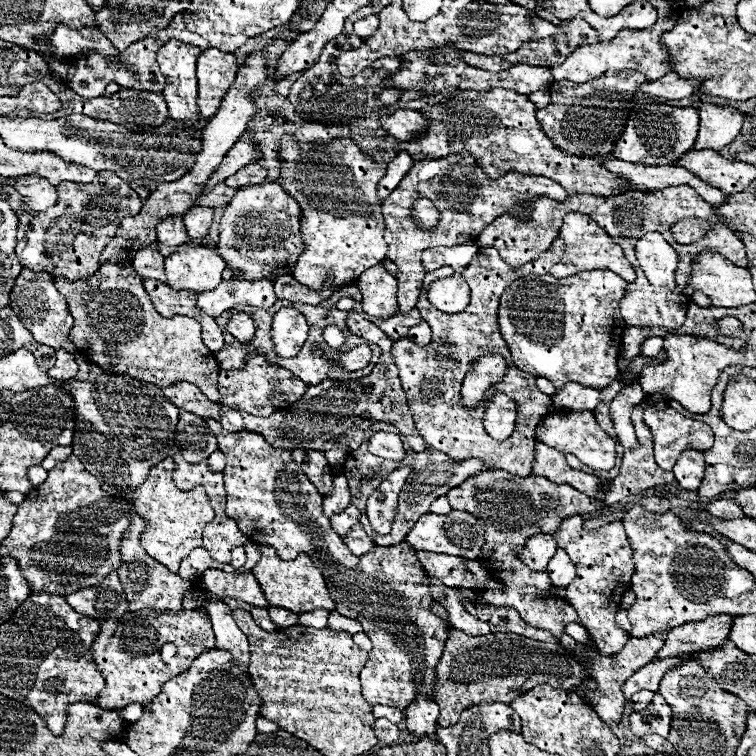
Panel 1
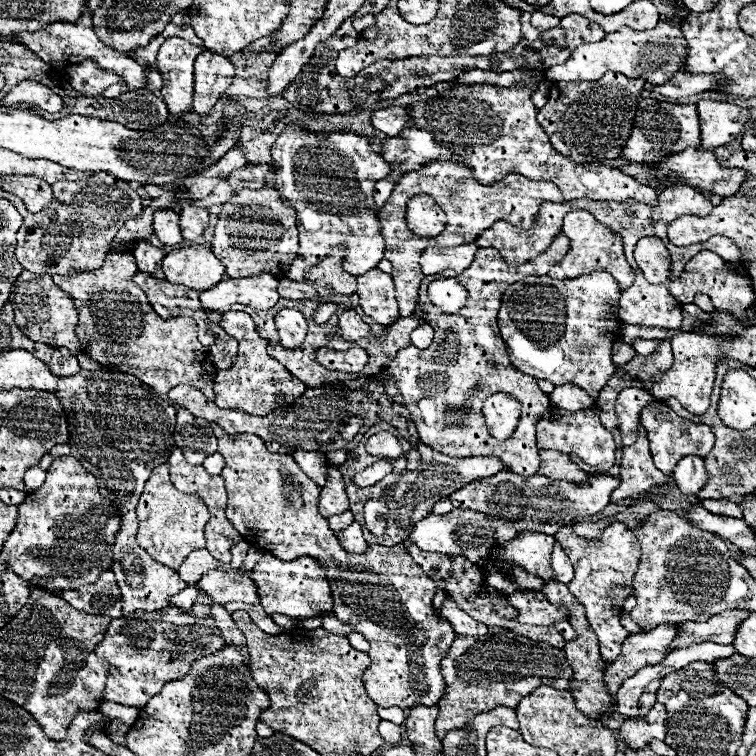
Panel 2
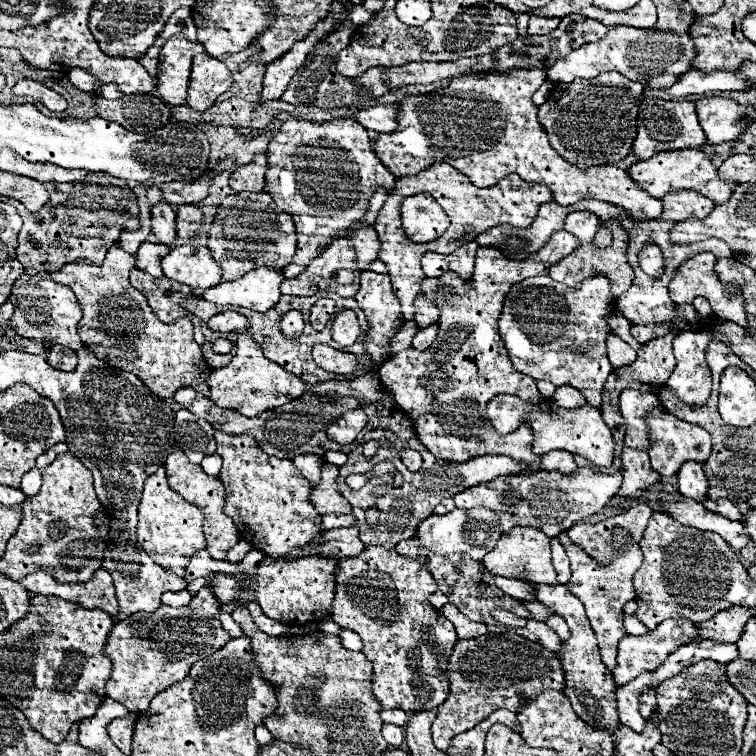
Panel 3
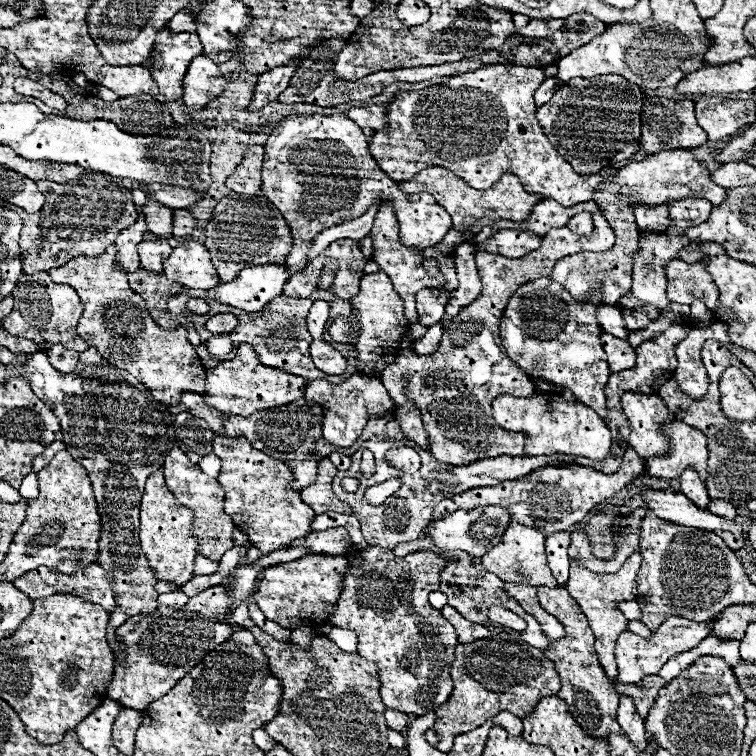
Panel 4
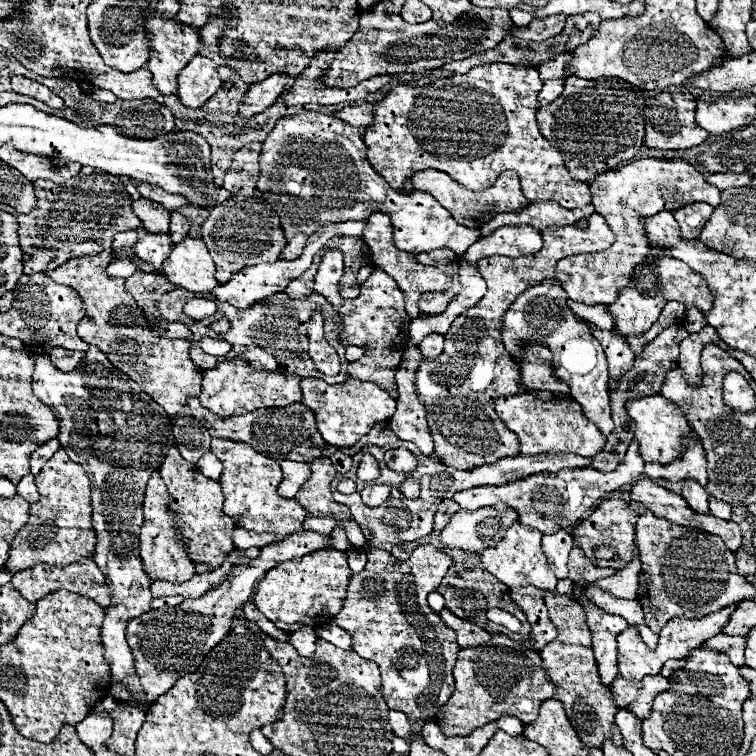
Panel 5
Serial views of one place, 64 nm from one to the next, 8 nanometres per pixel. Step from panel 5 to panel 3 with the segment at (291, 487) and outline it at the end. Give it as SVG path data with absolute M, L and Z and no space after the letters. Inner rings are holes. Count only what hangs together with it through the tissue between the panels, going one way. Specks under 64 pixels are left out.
M298 456L298 460L294 460L294 466L302 472L302 476L310 484L318 484L322 464L324 464L324 458L320 458L320 456Z

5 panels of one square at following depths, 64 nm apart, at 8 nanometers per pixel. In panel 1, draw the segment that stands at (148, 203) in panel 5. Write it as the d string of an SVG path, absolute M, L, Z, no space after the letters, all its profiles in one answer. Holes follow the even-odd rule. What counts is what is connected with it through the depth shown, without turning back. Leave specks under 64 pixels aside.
M170 216L160 220L156 224L156 234L158 234L158 242L164 246L180 246L188 242L188 234L180 216Z

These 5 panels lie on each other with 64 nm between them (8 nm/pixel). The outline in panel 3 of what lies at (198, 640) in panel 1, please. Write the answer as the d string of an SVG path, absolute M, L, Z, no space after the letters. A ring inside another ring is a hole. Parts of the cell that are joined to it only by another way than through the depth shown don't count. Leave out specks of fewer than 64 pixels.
M204 586L188 606L162 606L154 614L138 612L124 622L114 624L106 654L112 658L112 676L106 682L106 698L124 704L130 712L144 712L150 700L182 680L192 664L214 654L230 640L230 634L218 622L222 604L216 600L214 588Z

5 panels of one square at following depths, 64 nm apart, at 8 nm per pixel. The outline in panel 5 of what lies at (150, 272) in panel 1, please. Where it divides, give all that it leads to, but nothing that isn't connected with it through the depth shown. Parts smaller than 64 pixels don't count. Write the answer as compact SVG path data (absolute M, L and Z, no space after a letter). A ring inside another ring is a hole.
M144 234L136 242L138 256L144 262L154 264L154 268L162 268L164 260L170 256L170 250L172 250L172 242L168 234Z

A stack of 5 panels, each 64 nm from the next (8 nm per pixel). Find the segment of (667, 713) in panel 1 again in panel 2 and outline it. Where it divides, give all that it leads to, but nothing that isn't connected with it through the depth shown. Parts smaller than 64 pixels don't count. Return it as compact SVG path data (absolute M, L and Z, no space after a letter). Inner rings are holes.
M654 704L648 716L640 720L626 720L620 730L618 738L630 748L630 750L642 750L646 748L652 740L664 740L664 722L666 722L666 712L662 704Z

